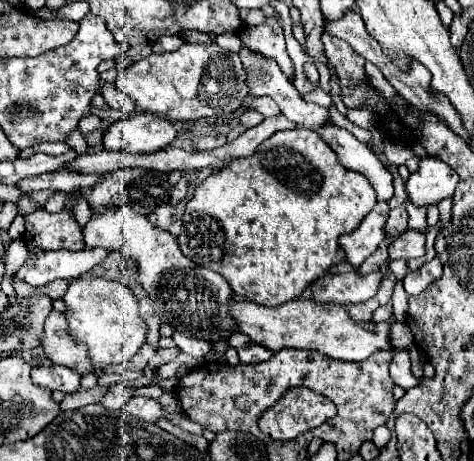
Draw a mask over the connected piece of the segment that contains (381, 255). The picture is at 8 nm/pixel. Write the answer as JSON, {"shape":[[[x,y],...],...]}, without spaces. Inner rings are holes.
{"shape":[[[386,236],[384,238],[384,242],[378,246],[378,250],[358,268],[360,270],[360,274],[370,274],[370,272],[376,272],[376,270],[380,270],[380,266],[388,260],[388,246],[390,246],[390,238]]]}

